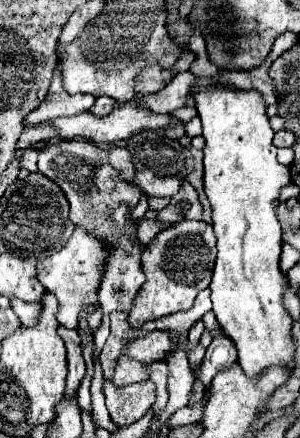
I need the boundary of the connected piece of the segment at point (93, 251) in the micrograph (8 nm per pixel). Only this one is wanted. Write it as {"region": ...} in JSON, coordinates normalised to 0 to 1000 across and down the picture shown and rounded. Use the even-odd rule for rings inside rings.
{"region":[[[253,516],[247,534],[233,539],[233,548],[207,571],[127,598],[127,639],[147,648],[160,667],[173,667],[193,680],[187,726],[213,749],[260,749],[267,712],[293,694],[327,689],[320,671],[327,671],[353,589],[360,589],[353,562],[327,543],[307,543],[273,516]]]}

